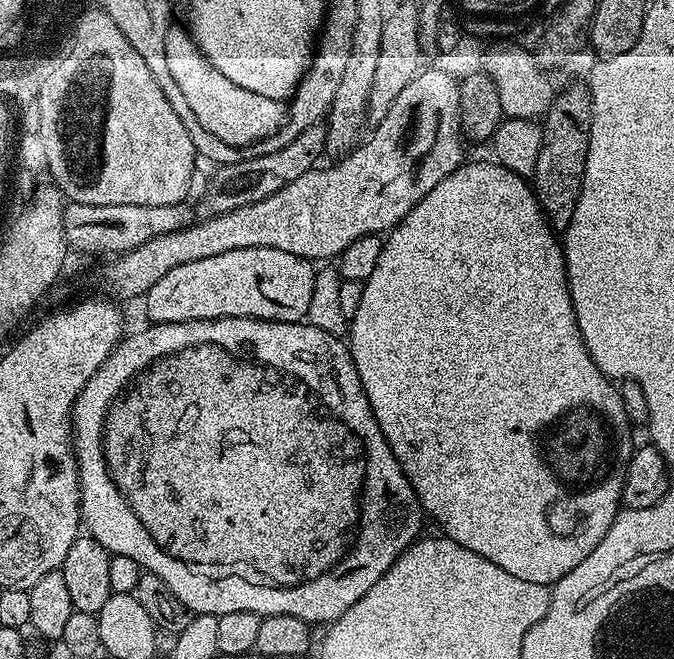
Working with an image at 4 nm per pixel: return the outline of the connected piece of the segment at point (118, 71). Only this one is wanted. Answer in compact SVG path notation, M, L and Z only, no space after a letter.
M92 12L91 15L84 16L83 23L80 23L79 36L74 48L79 49L76 54L68 50L55 61L48 79L38 84L40 93L34 101L34 107L41 122L40 141L45 151L42 164L44 168L48 167L48 172L52 175L49 176L51 183L55 184L71 203L86 206L126 206L127 204L130 206L166 206L185 199L189 195L187 192L192 184L192 171L196 168L196 160L198 161L196 147L188 132L189 125L184 125L183 118L176 113L175 106L168 101L171 99L169 93L164 91L163 83L156 80L154 74L150 74L150 66L146 66L142 54L138 54L138 50L130 46L129 36L122 34L122 30L118 30L114 18L110 18L108 12L104 14Z

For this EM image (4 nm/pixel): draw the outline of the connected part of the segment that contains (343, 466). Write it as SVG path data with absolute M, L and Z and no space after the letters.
M214 318L213 320L191 320L190 322L166 322L165 324L149 323L148 328L141 332L125 335L120 343L116 345L106 362L98 366L94 378L86 382L82 394L76 396L72 407L72 439L76 449L76 465L80 471L80 519L87 535L93 536L97 542L114 556L125 556L134 558L138 566L145 572L158 574L166 586L174 593L174 598L182 602L182 606L188 608L189 613L197 616L221 616L222 614L234 614L238 610L246 610L258 614L261 618L266 616L289 616L290 618L302 618L308 625L329 625L333 620L342 618L386 570L411 544L416 543L420 532L420 516L422 509L420 499L412 488L411 482L406 478L398 458L390 450L378 422L374 418L374 410L370 410L370 402L366 398L366 390L362 390L362 378L358 378L358 370L352 361L352 353L349 345L342 342L343 339L334 333L318 329L317 326L307 322L278 322L277 320L255 320L254 318Z

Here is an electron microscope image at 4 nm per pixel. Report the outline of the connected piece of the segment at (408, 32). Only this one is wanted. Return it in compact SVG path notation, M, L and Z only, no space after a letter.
M415 3L400 4L396 9L387 13L382 26L382 46L378 49L378 67L374 73L374 87L370 90L370 102L368 103L369 125L375 126L386 118L390 106L394 106L394 98L406 90L406 86L415 76L420 75L420 9Z

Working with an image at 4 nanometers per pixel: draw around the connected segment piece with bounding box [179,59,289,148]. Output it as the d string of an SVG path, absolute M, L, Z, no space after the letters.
M207 59L192 60L192 64L184 60L184 91L179 95L194 116L197 127L206 129L227 145L239 148L277 135L277 131L289 121L289 107L285 101L265 98L235 86L234 82L214 70Z

